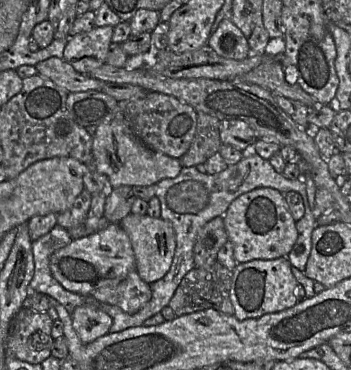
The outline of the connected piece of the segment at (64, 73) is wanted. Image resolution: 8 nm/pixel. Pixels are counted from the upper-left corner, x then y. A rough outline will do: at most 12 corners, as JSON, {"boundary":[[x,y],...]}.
{"boundary":[[50,57],[34,66],[38,74],[71,92],[102,92],[104,81]]}

